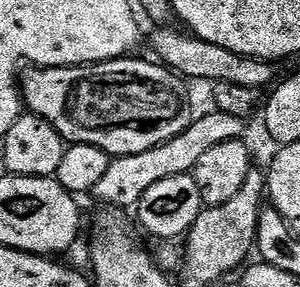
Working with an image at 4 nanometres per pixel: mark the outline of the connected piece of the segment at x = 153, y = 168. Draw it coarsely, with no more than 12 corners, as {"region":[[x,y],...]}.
{"region":[[198,115],[183,134],[116,157],[92,195],[132,209],[163,178],[192,173],[242,117]]}

